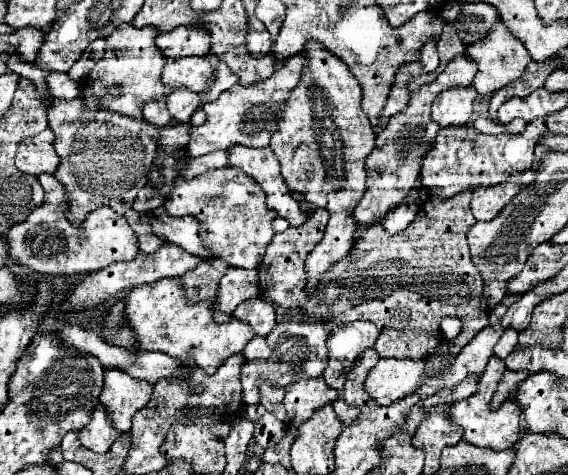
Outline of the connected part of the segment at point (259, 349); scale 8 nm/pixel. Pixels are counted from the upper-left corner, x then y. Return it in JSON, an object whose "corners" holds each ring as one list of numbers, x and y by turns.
{"corners":[[254,336,245,346,245,358,247,360,255,360,255,358,269,358,272,354,271,347,268,345,266,338,262,336]]}

